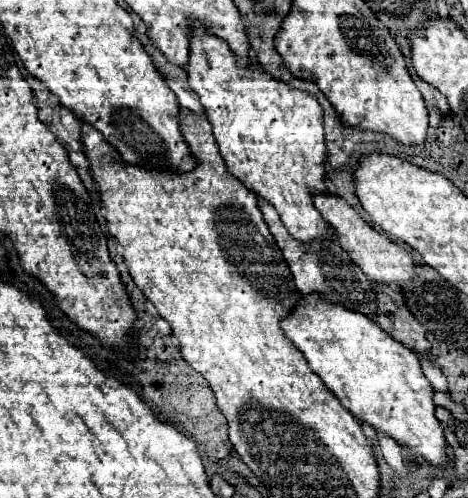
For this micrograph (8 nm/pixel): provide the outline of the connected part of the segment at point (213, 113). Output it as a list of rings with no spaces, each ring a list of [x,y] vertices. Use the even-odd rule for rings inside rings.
[[[194,25],[194,35],[190,43],[190,61],[188,61],[188,85],[198,93],[200,103],[204,105],[206,117],[212,123],[214,139],[220,147],[220,153],[228,165],[228,171],[258,197],[266,199],[280,215],[286,229],[300,243],[308,243],[314,239],[332,239],[334,229],[324,221],[320,211],[314,207],[314,195],[310,189],[318,193],[326,193],[326,139],[324,139],[324,121],[322,107],[316,97],[310,97],[306,91],[282,85],[274,81],[260,67],[238,67],[234,53],[230,47],[208,35],[200,25]]]

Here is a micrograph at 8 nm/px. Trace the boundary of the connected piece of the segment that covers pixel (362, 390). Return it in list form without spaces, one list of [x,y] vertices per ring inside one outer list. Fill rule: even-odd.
[[[310,295],[298,303],[296,313],[282,321],[282,329],[286,337],[304,353],[312,371],[324,381],[324,385],[338,397],[338,401],[358,419],[372,425],[386,437],[392,437],[402,447],[420,455],[430,467],[444,471],[448,467],[446,457],[446,435],[444,425],[436,417],[436,403],[432,401],[434,389],[426,375],[422,373],[420,359],[406,349],[402,343],[394,341],[388,333],[384,333],[374,321],[354,313],[350,309],[342,309],[342,305],[334,305],[326,301],[326,297]]]

